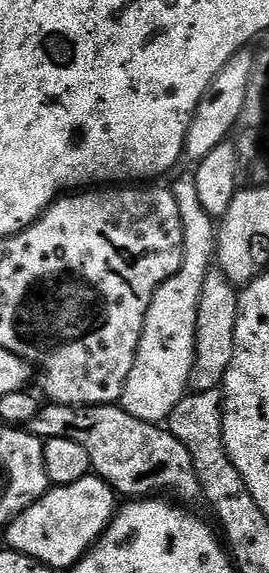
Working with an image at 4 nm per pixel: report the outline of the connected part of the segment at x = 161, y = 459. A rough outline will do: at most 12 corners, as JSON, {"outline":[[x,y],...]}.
{"outline":[[121,405],[43,406],[43,441],[84,445],[127,500],[202,499],[188,449]]}

